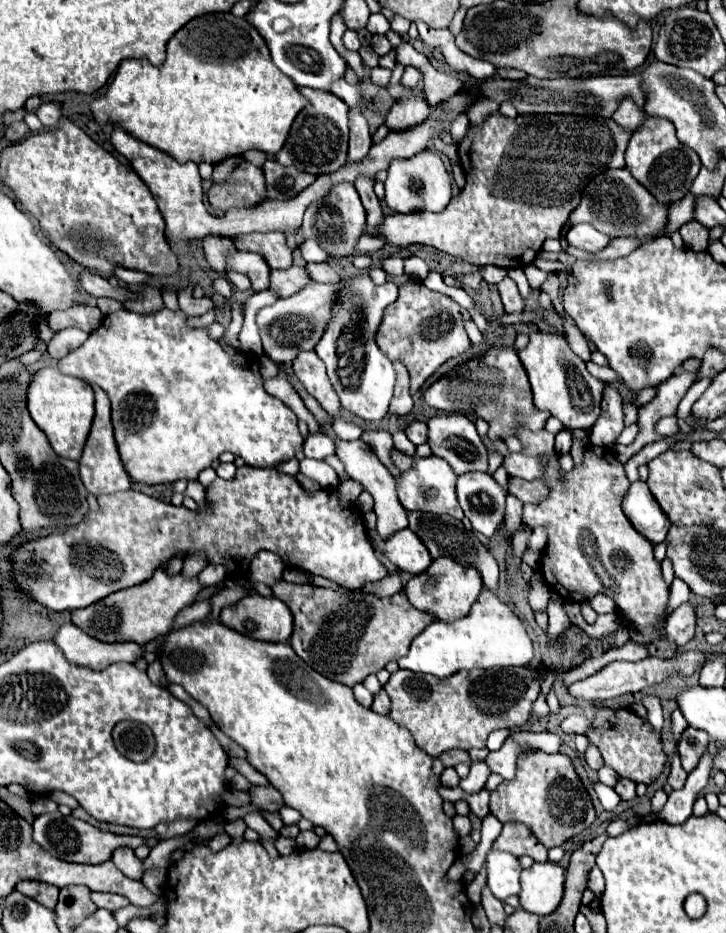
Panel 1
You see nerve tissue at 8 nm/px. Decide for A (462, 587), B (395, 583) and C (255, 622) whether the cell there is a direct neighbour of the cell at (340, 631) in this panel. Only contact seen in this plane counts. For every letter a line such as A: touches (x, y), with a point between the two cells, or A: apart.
A: touches (417, 607)
B: touches (378, 595)
C: touches (290, 613)

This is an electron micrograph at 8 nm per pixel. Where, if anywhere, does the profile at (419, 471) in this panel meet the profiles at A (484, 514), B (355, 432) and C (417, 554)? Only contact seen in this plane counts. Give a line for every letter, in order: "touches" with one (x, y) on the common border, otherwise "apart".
A: touches (456, 496)
B: apart
C: apart

